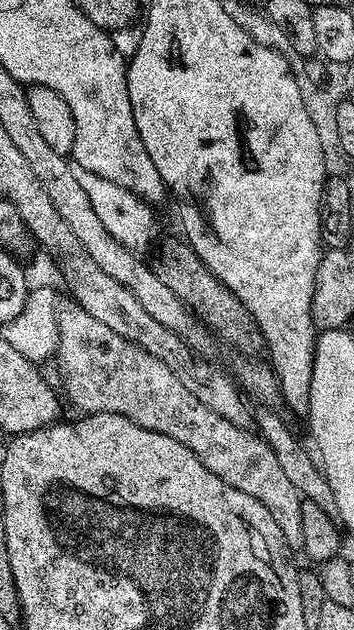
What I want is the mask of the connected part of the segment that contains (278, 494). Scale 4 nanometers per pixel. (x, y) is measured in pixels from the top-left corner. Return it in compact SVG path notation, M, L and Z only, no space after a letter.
M76 302L69 303L63 303L58 310L56 361L58 360L58 368L62 371L62 384L66 387L66 396L76 407L82 408L78 410L86 414L115 412L124 416L128 412L126 392L154 392L151 394L150 400L146 396L139 398L139 414L137 413L137 415L139 417L147 415L142 418L150 426L174 424L173 431L185 444L190 445L192 454L196 454L196 458L200 458L200 462L204 462L204 466L208 466L208 470L212 470L212 474L216 474L216 478L224 478L224 482L228 482L228 486L236 486L236 490L244 490L244 494L252 494L252 498L256 498L256 502L262 503L267 508L268 514L272 514L272 518L276 518L276 526L280 526L291 553L301 553L304 546L303 519L301 518L304 497L296 490L296 486L292 486L292 481L284 475L280 462L276 462L276 454L272 454L270 447L262 441L262 437L245 428L232 426L232 422L228 422L228 418L220 418L220 414L208 410L208 406L204 406L204 402L200 402L200 398L189 394L182 395L183 397L169 396L166 392L181 393L183 387L180 378L176 378L176 374L167 364L160 362L160 358L152 358L152 354L145 352L138 344L133 344L120 334L108 330L108 326L104 326L104 322L92 318L92 314L88 314L88 310L84 310Z

